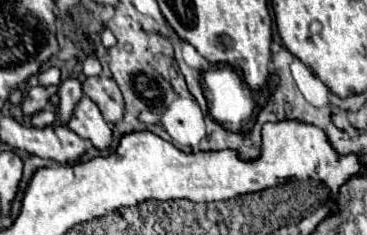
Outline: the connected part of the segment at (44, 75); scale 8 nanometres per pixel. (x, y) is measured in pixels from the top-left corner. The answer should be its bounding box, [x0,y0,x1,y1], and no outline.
[39,66,61,86]

